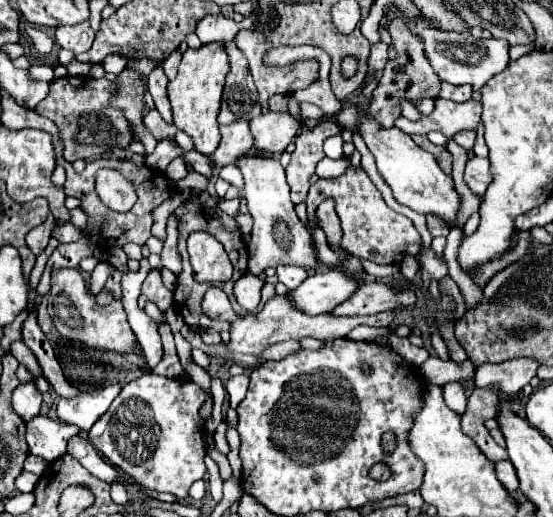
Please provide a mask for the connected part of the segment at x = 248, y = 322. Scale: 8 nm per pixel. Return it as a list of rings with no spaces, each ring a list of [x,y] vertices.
[[[274,295],[262,311],[248,313],[248,315],[240,315],[240,319],[232,321],[232,337],[228,347],[232,351],[242,351],[242,353],[250,353],[250,355],[260,355],[266,347],[286,341],[286,339],[294,339],[300,341],[302,337],[314,337],[320,341],[328,341],[328,339],[336,339],[336,337],[346,337],[354,327],[358,325],[370,325],[370,327],[388,327],[392,325],[396,313],[394,311],[384,311],[384,313],[376,313],[376,315],[352,315],[352,317],[338,317],[338,315],[330,315],[330,313],[322,313],[322,315],[306,315],[304,311],[300,311],[292,299],[288,295]]]

